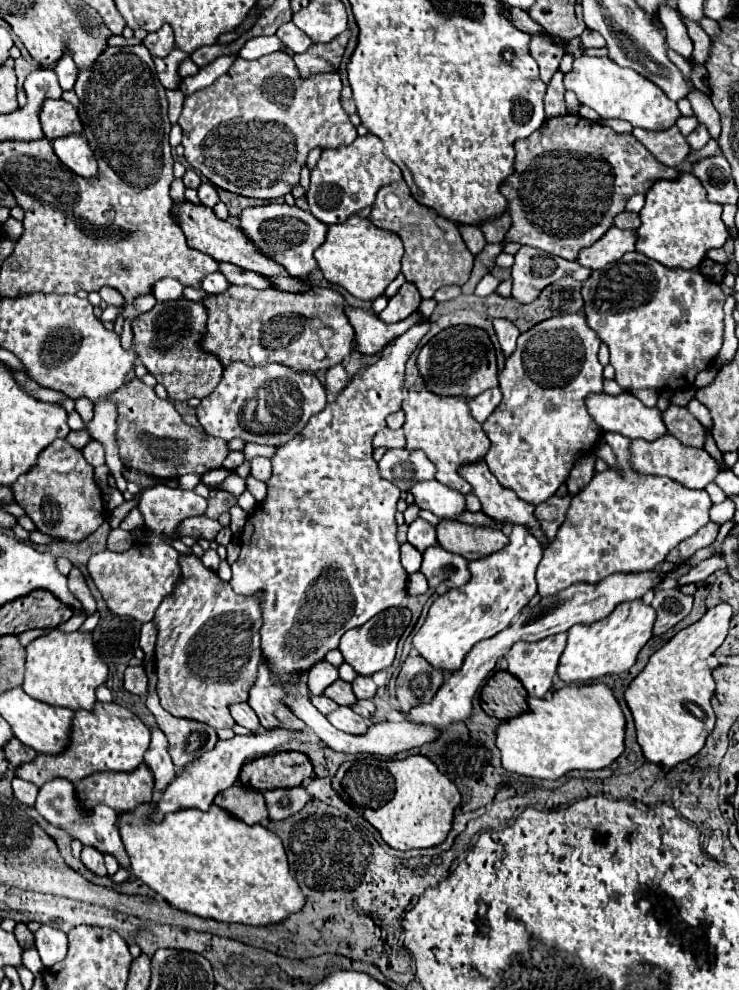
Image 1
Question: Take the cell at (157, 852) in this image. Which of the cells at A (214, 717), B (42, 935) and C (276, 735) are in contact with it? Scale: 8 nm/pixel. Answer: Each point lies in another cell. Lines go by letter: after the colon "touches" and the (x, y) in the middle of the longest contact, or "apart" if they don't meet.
A: apart
B: apart
C: touches (177, 810)

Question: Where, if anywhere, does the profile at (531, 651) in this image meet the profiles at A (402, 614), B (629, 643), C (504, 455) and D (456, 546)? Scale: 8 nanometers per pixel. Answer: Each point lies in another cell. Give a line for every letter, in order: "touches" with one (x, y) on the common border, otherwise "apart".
A: apart
B: touches (561, 653)
C: apart
D: apart

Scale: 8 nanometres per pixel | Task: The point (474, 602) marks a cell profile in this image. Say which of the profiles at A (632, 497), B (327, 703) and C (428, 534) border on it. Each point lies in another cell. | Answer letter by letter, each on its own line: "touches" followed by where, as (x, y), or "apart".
A: touches (536, 569)
B: apart
C: apart

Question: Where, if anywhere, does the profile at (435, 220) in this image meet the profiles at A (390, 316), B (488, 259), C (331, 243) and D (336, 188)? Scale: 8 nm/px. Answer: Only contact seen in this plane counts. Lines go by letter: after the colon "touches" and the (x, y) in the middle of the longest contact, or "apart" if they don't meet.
A: touches (416, 289)
B: touches (471, 271)
C: touches (392, 232)
D: touches (382, 187)

